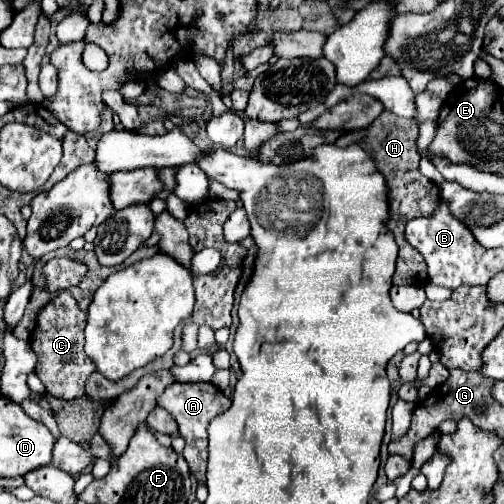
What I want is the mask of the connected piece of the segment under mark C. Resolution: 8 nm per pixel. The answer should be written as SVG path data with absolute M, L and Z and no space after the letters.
M68 292L56 294L38 314L30 346L38 354L36 374L42 380L46 392L54 398L74 400L84 396L86 378L96 370L96 364L84 354L84 326L86 314L78 308L76 300Z

